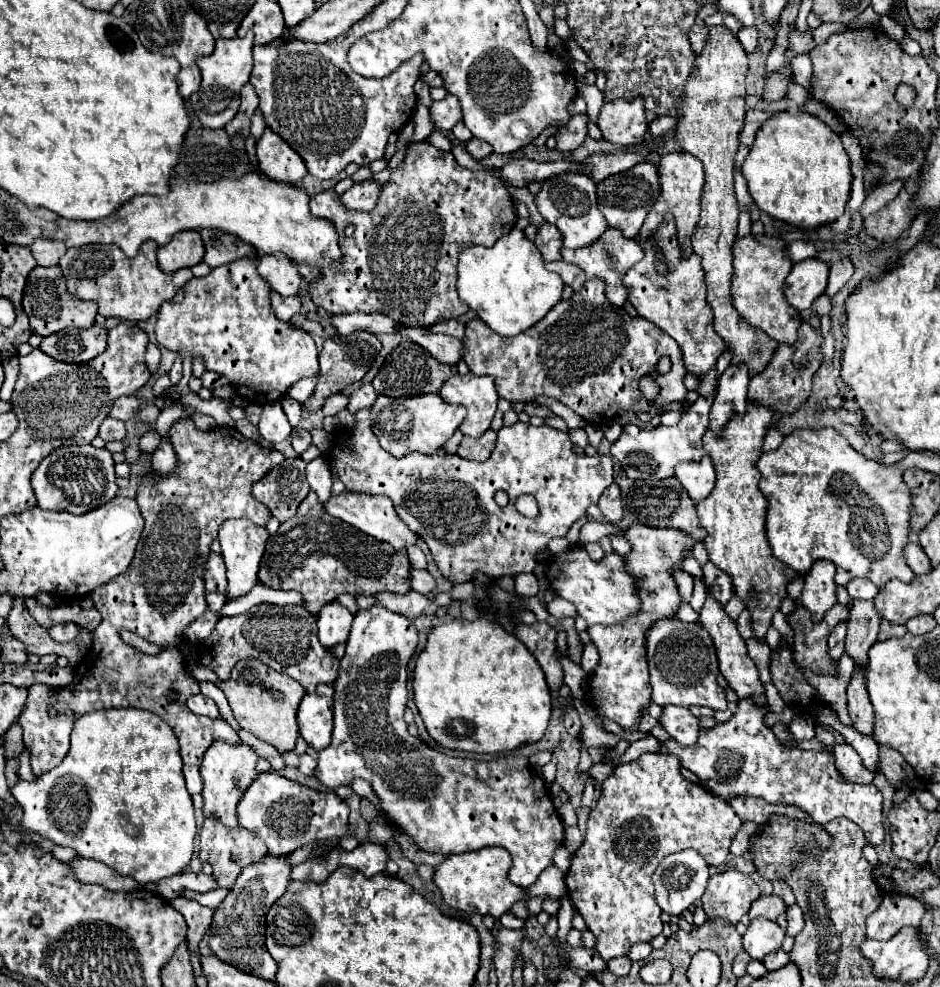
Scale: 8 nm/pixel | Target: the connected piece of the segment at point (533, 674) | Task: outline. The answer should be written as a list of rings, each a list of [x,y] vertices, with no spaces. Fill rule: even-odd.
[[[477,618],[473,622],[469,620],[451,620],[451,622],[443,622],[431,628],[429,638],[425,648],[419,652],[417,662],[415,662],[415,672],[413,672],[413,698],[417,704],[417,710],[425,722],[425,728],[429,732],[429,736],[443,748],[449,750],[465,750],[465,752],[477,752],[477,754],[495,754],[495,752],[505,752],[505,750],[515,750],[521,744],[533,744],[537,740],[541,740],[541,736],[547,730],[549,718],[551,718],[551,692],[549,686],[545,682],[545,674],[539,666],[539,662],[535,660],[535,656],[525,648],[525,644],[521,644],[513,634],[505,632],[499,624],[487,620],[487,618]]]

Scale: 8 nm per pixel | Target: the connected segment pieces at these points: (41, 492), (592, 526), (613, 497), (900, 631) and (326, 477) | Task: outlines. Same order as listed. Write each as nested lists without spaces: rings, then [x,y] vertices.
[[[61,446],[53,450],[31,476],[31,486],[37,496],[37,506],[43,510],[65,510],[73,514],[85,514],[101,504],[109,502],[117,494],[113,456],[107,448],[87,446]]]
[[[587,522],[583,528],[581,528],[581,544],[589,544],[589,542],[597,542],[599,538],[607,536],[609,530],[607,530],[607,524],[601,524],[601,522]]]
[[[613,482],[609,488],[605,488],[605,492],[601,494],[601,498],[599,498],[597,504],[599,504],[603,516],[605,516],[609,522],[621,520],[623,506],[621,506],[621,496],[619,496],[619,486],[617,486],[615,482]]]
[[[881,622],[881,630],[879,630],[879,640],[887,640],[887,638],[901,638],[905,636],[905,626],[891,626],[891,622]]]
[[[315,458],[307,464],[307,482],[319,496],[319,502],[327,502],[331,496],[331,470],[325,458]]]

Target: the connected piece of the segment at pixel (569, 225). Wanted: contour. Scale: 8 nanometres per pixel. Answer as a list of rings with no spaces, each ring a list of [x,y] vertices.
[[[559,174],[557,178],[551,178],[549,182],[543,182],[543,188],[535,196],[535,200],[543,218],[555,224],[563,234],[565,248],[591,246],[609,228],[609,224],[605,222],[605,218],[601,218],[601,212],[597,210],[595,182],[587,174]]]

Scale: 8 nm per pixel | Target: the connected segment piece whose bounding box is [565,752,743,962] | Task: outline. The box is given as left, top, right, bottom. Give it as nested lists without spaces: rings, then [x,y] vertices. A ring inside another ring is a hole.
[[[643,754],[635,762],[619,764],[615,772],[605,780],[607,786],[607,814],[603,822],[589,822],[583,846],[573,854],[571,868],[565,874],[569,896],[583,916],[587,928],[595,936],[595,952],[609,962],[617,956],[627,956],[631,946],[637,942],[651,942],[661,934],[661,908],[653,898],[651,874],[657,862],[667,854],[691,848],[699,852],[707,864],[721,866],[729,856],[729,846],[743,820],[733,812],[729,802],[723,798],[713,798],[703,786],[693,784],[683,778],[679,762],[667,754]]]

